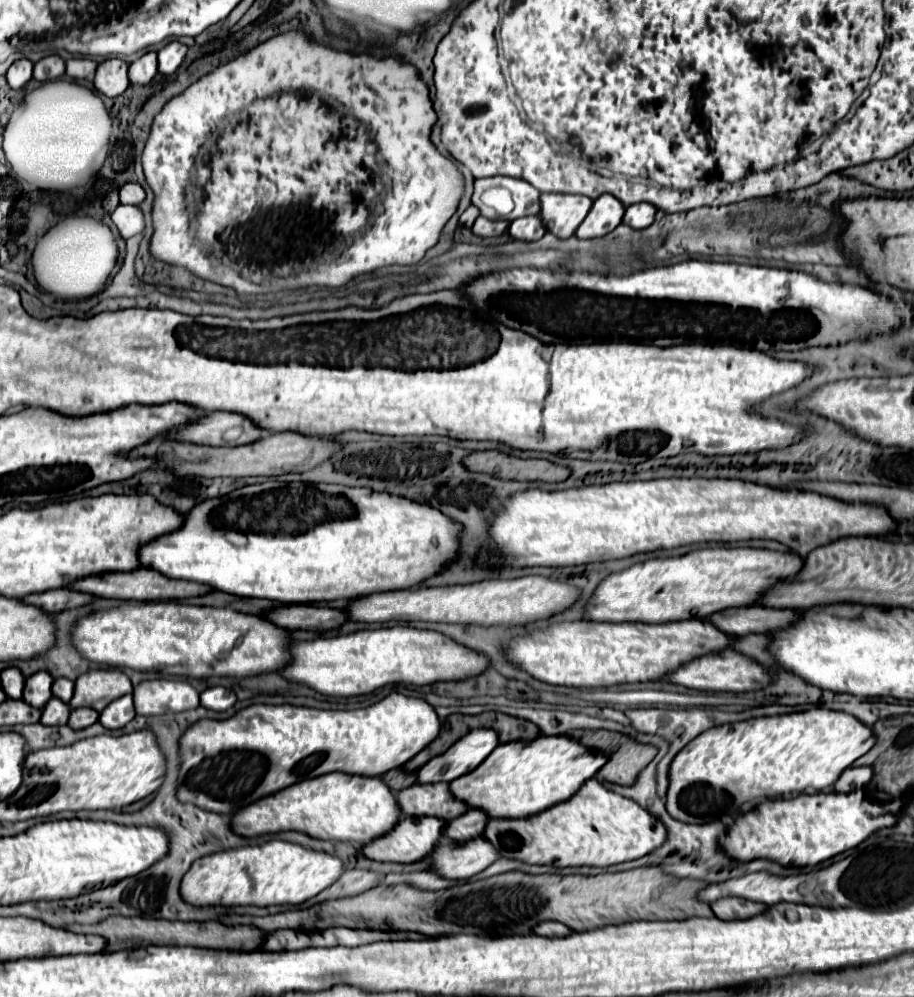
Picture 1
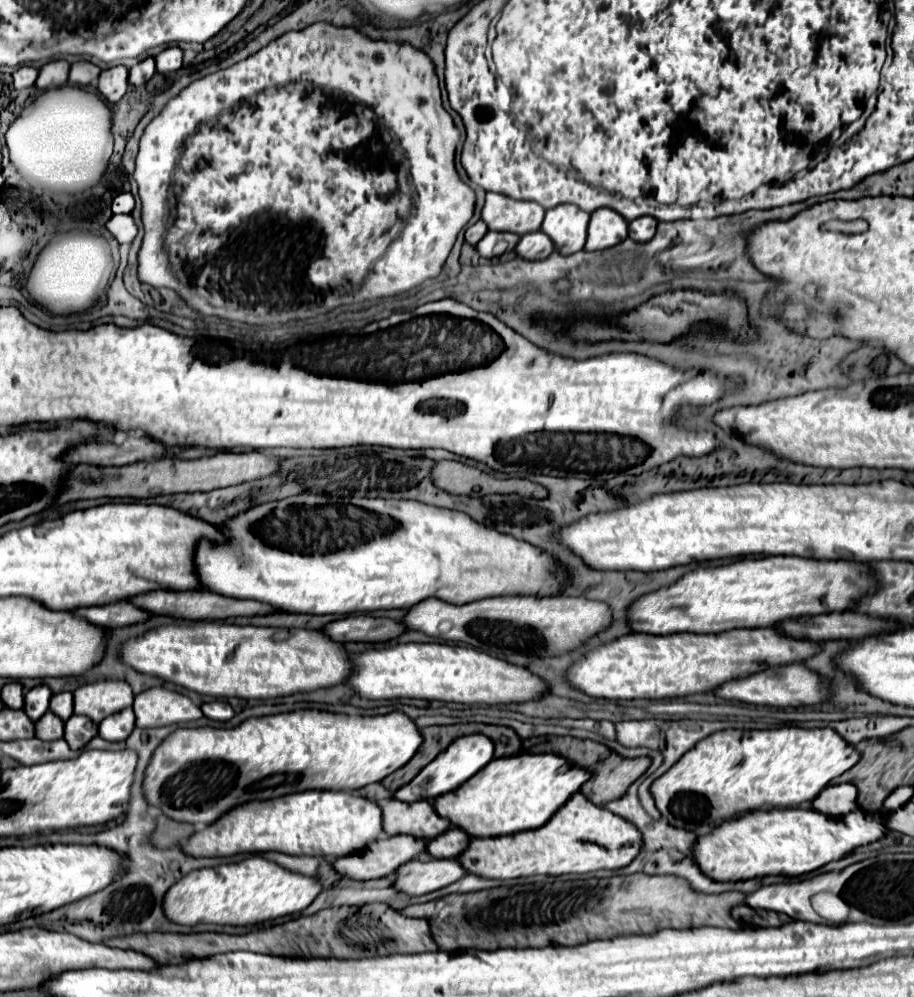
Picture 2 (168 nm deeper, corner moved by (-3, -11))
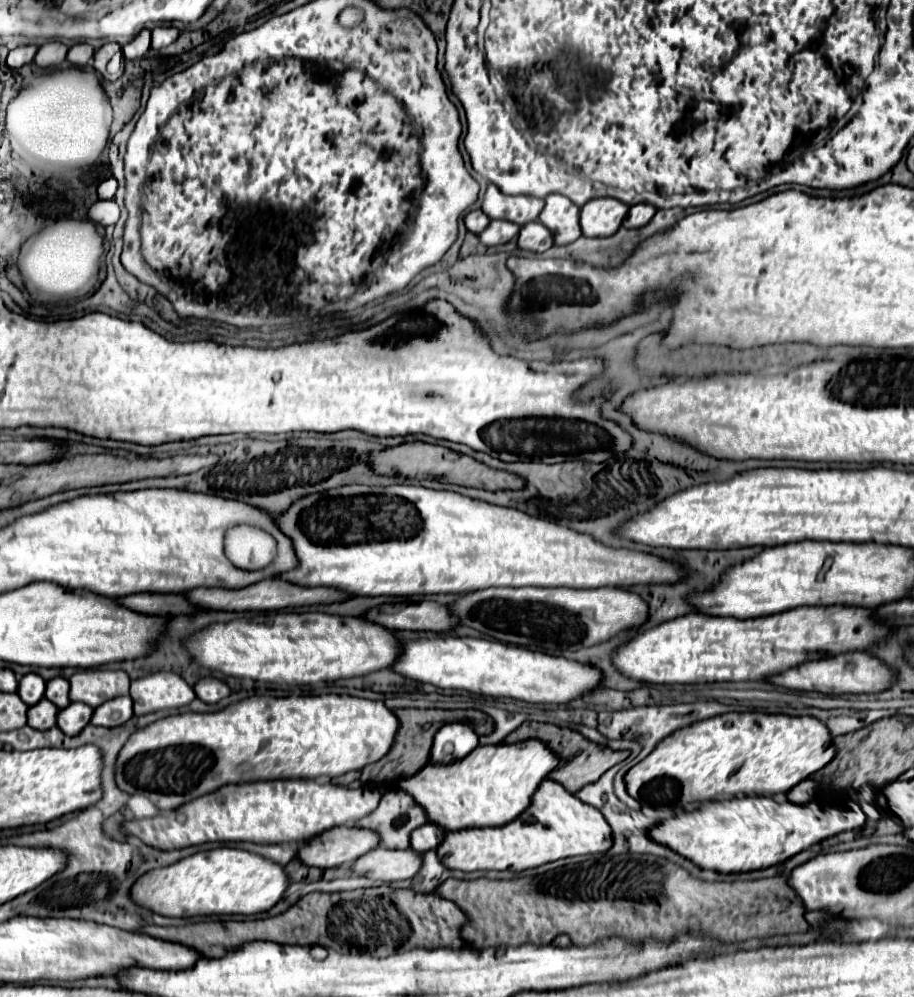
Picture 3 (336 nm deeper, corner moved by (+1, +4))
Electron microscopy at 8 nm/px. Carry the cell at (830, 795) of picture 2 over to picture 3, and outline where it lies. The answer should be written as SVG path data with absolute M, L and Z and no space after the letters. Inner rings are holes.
M807 779L807 781L801 781L799 785L795 785L795 789L791 789L787 793L787 797L791 801L795 801L795 803L807 803L807 801L811 801L815 797L815 789L819 789L819 783Z

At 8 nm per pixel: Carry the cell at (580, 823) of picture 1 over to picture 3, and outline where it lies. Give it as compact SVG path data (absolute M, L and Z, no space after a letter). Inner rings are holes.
M547 779L535 791L533 803L509 825L497 827L471 827L461 831L449 831L443 845L437 847L439 857L461 871L489 871L489 869L513 869L523 871L551 863L565 857L603 853L611 849L613 833L607 819L593 805L583 803L579 797L569 793L561 783Z

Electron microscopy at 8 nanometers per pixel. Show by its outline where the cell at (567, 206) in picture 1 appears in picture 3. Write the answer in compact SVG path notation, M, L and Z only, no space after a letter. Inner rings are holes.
M551 193L545 197L545 207L539 221L551 229L555 245L569 245L581 237L579 207L565 195Z

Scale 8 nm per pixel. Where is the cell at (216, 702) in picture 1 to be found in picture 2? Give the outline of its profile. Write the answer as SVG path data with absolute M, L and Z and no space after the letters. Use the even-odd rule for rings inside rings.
M213 700L213 702L207 702L201 706L203 714L211 720L219 720L219 722L225 722L225 720L231 720L233 718L233 708L229 706L229 702L225 700Z

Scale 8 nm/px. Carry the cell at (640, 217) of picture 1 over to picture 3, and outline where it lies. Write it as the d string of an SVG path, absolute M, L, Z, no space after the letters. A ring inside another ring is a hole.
M649 203L633 205L633 207L629 207L629 213L627 213L625 221L623 221L623 227L627 227L627 229L643 227L643 225L647 225L647 223L653 219L655 211L657 211L657 209L655 209L653 205L649 205Z

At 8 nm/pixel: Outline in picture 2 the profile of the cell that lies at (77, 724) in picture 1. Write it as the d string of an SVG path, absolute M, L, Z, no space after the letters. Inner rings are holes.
M71 716L65 722L65 740L71 750L81 750L95 736L97 724L87 716Z

